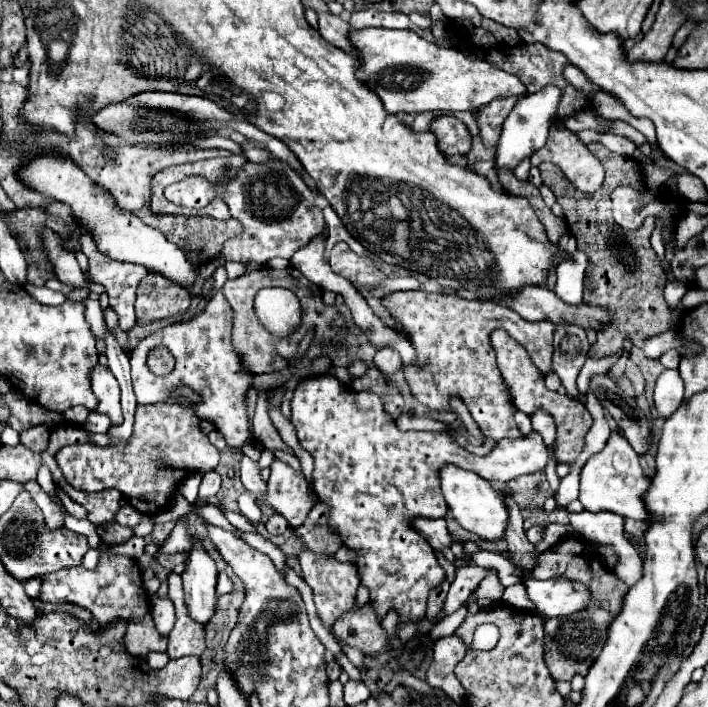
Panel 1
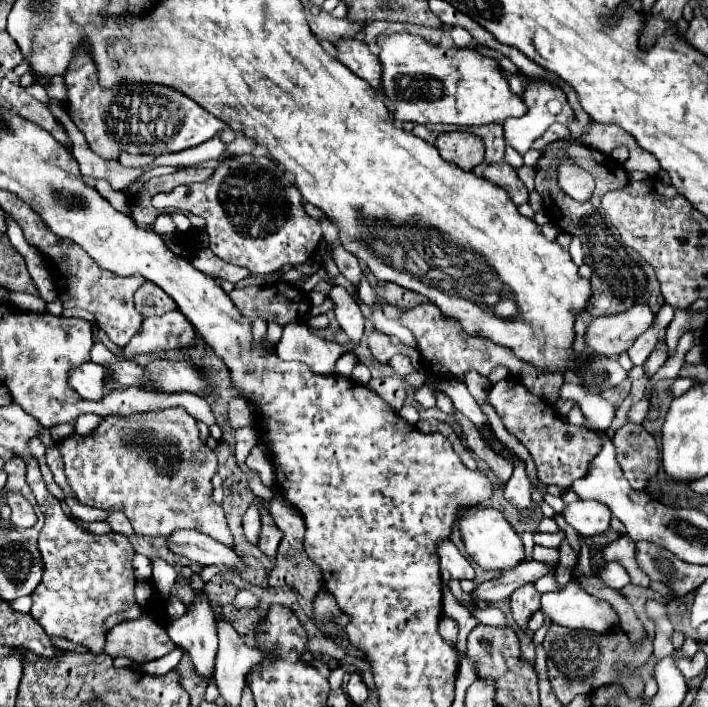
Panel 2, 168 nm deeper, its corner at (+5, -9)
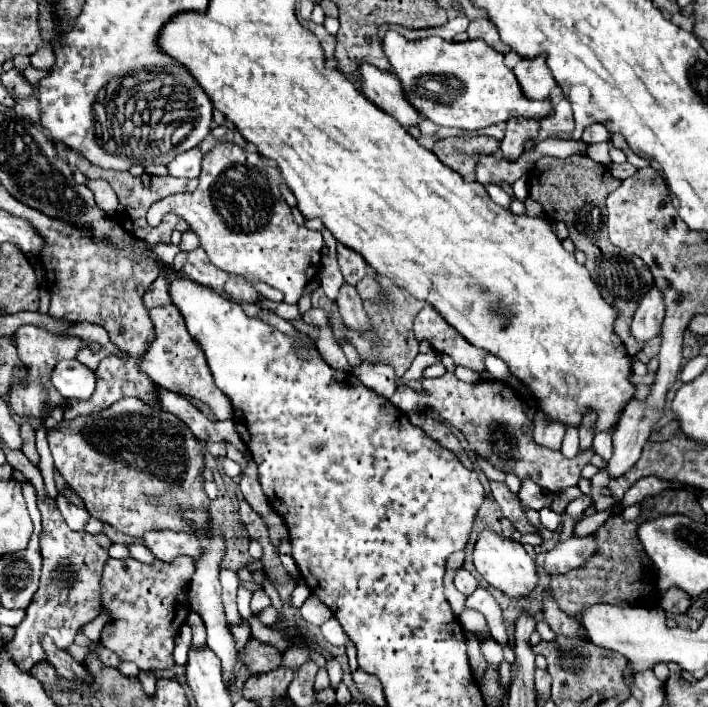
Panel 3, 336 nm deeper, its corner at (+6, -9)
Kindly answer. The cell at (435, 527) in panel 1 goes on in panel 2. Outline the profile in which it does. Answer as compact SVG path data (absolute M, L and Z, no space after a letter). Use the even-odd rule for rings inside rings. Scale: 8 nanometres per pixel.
M443 540L441 544L437 544L437 556L439 556L439 564L441 564L441 578L443 582L455 578L455 580L463 580L475 578L475 570L471 566L469 560L465 560L465 556L455 548L455 544L451 540Z

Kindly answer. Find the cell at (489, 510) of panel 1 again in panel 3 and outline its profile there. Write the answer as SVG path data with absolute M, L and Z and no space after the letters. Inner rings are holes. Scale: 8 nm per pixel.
M484 530L474 546L474 566L482 578L508 598L526 598L538 586L538 566L516 540L504 540L492 530Z

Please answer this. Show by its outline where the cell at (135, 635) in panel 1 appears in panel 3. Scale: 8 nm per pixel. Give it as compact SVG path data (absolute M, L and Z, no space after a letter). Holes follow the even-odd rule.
M178 556L172 562L156 560L152 564L134 558L108 558L102 576L102 608L108 612L108 620L102 628L100 644L120 660L134 662L140 670L172 668L174 640L190 612L188 582L192 574L194 560L190 556Z

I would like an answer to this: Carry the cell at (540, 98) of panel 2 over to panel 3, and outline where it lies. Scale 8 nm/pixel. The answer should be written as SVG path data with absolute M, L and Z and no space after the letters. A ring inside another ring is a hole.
M544 54L536 58L522 58L514 66L514 74L524 90L524 96L530 100L546 100L550 98L550 90L556 86L546 62Z

